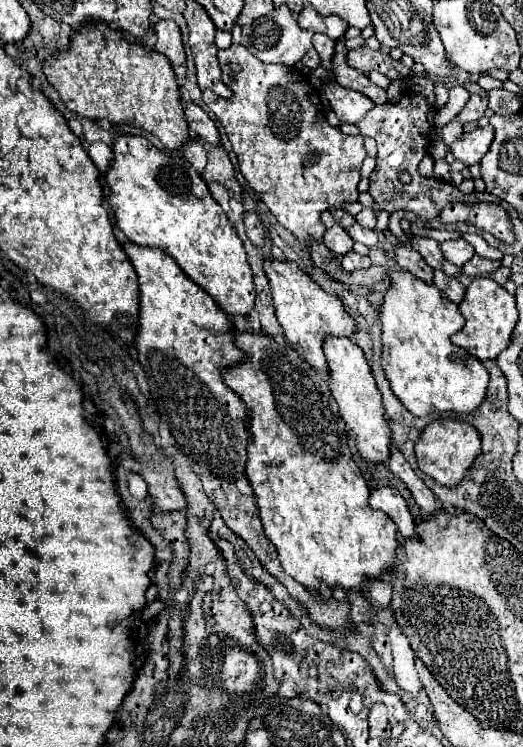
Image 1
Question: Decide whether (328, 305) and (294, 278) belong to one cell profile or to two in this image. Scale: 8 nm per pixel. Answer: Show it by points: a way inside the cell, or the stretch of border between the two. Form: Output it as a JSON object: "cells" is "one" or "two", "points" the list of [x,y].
{"cells":"one","points":[[309,292]]}

